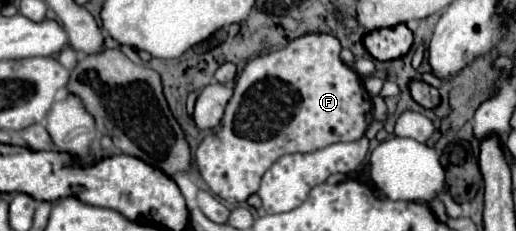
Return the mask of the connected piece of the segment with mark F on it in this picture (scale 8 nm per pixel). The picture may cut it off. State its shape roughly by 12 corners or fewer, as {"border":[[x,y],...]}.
{"border":[[333,34],[247,62],[197,148],[243,204],[285,154],[359,140],[363,78]]}

